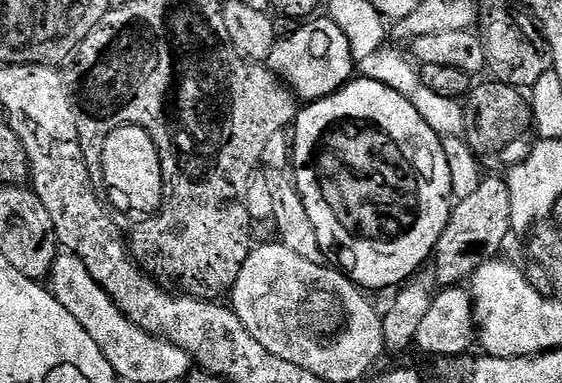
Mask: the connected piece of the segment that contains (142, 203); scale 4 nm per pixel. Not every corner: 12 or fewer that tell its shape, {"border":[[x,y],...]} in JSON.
{"border":[[122,125],[101,143],[107,184],[137,214],[164,201],[153,138]]}

